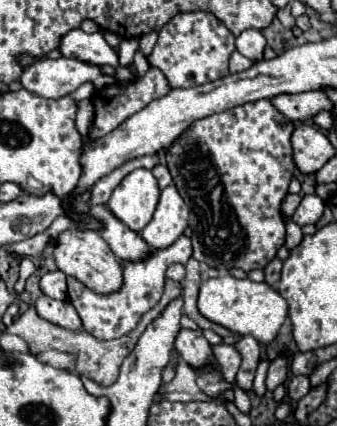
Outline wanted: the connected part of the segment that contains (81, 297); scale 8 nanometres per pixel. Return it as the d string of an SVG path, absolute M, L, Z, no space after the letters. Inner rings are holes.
M181 236L169 248L153 250L143 260L121 262L123 286L111 294L93 294L93 290L89 290L83 282L69 276L67 278L67 300L73 304L73 308L77 310L79 318L81 318L81 324L83 324L81 330L89 332L97 340L121 338L123 334L131 332L139 324L141 316L161 300L163 282L157 282L157 276L165 276L165 270L169 264L175 264L175 262L187 264L187 260L191 258L191 252L193 252L191 240L187 236Z

